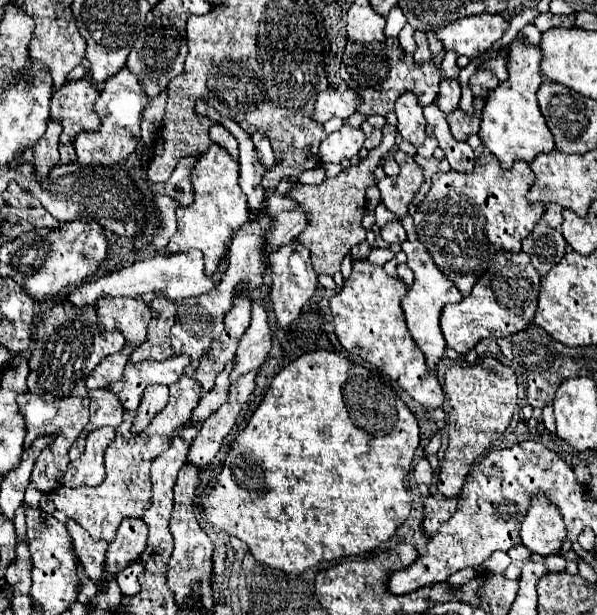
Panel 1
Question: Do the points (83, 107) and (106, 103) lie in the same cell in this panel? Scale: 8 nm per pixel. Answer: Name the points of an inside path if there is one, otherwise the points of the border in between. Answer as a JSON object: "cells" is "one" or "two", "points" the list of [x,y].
{"cells":"two","points":[[73,144],[79,133],[97,131],[101,124],[101,120],[95,111],[95,103],[99,96],[100,88]]}

